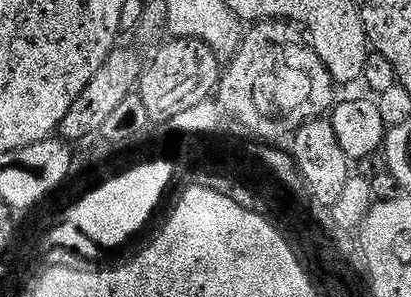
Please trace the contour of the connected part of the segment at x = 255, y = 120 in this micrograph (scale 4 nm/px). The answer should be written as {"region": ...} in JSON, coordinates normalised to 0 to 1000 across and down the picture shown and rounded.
{"region":[[[640,71],[628,77],[628,111],[599,138],[599,165],[589,165],[589,192],[579,192],[579,219],[569,232],[545,232],[538,249],[526,320],[543,350],[564,340],[569,380],[608,421],[616,458],[628,468],[655,461],[672,468],[715,438],[737,397],[759,387],[800,384],[818,350],[813,256],[793,232],[774,185],[774,168],[754,148],[745,185],[730,138],[747,138],[749,125],[727,88],[701,71]]]}

